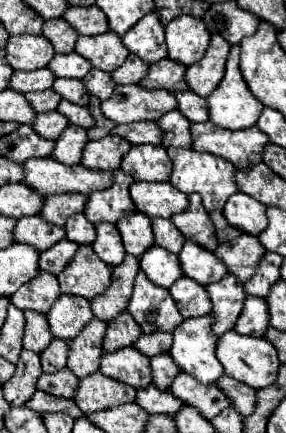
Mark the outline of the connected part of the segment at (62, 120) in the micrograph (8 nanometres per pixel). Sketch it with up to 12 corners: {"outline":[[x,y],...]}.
{"outline":[[60,112],[38,114],[32,126],[40,136],[56,140],[68,126]]}

